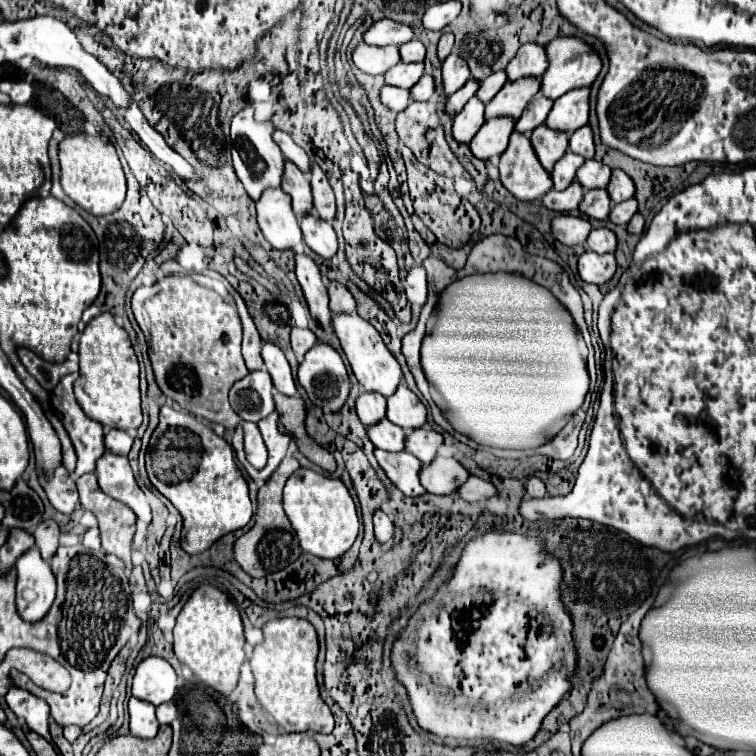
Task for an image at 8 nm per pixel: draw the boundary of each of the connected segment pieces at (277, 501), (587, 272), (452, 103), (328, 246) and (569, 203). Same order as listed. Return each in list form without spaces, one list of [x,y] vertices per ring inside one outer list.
[[[286,456],[276,472],[268,478],[268,482],[258,490],[258,510],[256,510],[256,524],[234,542],[234,558],[242,566],[242,570],[252,578],[264,578],[272,572],[284,570],[300,556],[300,546],[296,540],[296,534],[292,532],[292,526],[282,510],[282,488],[286,480],[300,468],[298,460],[292,456]]]
[[[586,250],[578,260],[578,274],[588,284],[606,284],[616,272],[614,254],[596,254]]]
[[[470,78],[460,90],[450,94],[448,100],[446,100],[446,114],[448,116],[456,116],[462,110],[462,106],[476,94],[476,88],[478,88],[478,82]]]
[[[308,212],[302,216],[300,226],[302,226],[306,246],[312,248],[318,256],[332,258],[336,254],[338,242],[336,242],[336,232],[330,222],[324,222],[314,212]]]
[[[574,180],[566,190],[562,192],[556,192],[556,190],[550,190],[548,194],[544,194],[542,198],[542,204],[552,210],[552,212],[572,212],[578,208],[582,200],[582,188],[580,184]]]

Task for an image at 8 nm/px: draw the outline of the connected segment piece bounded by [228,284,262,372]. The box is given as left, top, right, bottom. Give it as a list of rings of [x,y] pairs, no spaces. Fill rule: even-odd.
[[[228,284],[228,292],[234,296],[236,300],[236,306],[238,306],[238,314],[242,318],[242,326],[244,326],[244,340],[242,340],[242,356],[244,356],[244,362],[246,362],[246,368],[250,372],[254,370],[260,370],[262,368],[262,356],[260,356],[260,348],[262,348],[262,340],[260,340],[260,334],[254,326],[254,320],[252,316],[248,314],[248,308],[246,308],[246,302],[242,300],[242,296]]]

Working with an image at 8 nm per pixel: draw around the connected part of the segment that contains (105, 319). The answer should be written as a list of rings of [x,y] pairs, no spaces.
[[[102,312],[86,324],[80,338],[80,378],[74,384],[74,394],[84,414],[104,428],[136,430],[142,424],[140,390],[138,390],[138,358],[124,328],[114,322],[114,316]]]

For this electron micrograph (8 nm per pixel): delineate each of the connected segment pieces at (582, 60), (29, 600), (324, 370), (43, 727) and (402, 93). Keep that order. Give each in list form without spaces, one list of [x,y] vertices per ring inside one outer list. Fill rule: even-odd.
[[[564,36],[560,40],[552,40],[552,44],[546,46],[546,56],[548,56],[548,68],[540,80],[540,92],[548,100],[558,100],[562,94],[566,94],[570,90],[590,86],[602,68],[598,54],[588,44],[584,44],[580,38]]]
[[[30,548],[16,560],[16,572],[16,606],[20,616],[28,622],[42,620],[56,594],[56,578],[50,564],[42,560],[36,548]]]
[[[316,344],[306,352],[298,368],[298,382],[316,406],[330,408],[332,412],[344,406],[350,392],[342,356],[328,344]]]
[[[12,686],[6,694],[6,704],[8,708],[18,716],[24,718],[28,728],[34,730],[36,734],[40,734],[42,738],[46,738],[48,742],[52,742],[50,738],[50,730],[48,730],[48,720],[50,720],[50,708],[44,700],[28,694],[22,688]]]
[[[384,84],[384,86],[380,88],[380,102],[382,102],[384,106],[388,106],[390,110],[400,112],[400,110],[404,110],[404,108],[412,102],[412,98],[410,98],[410,92],[408,92],[408,90],[402,90],[402,88]]]

